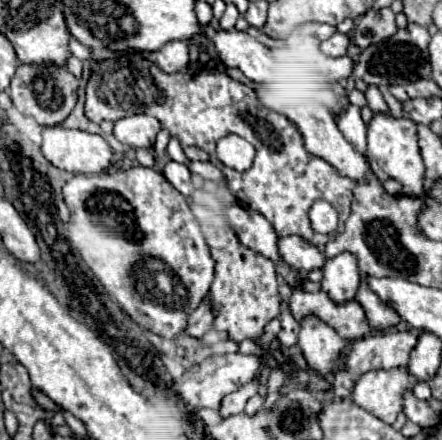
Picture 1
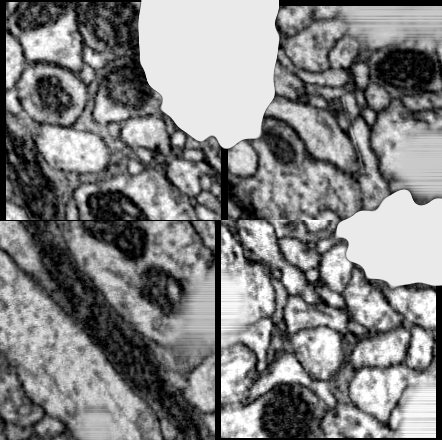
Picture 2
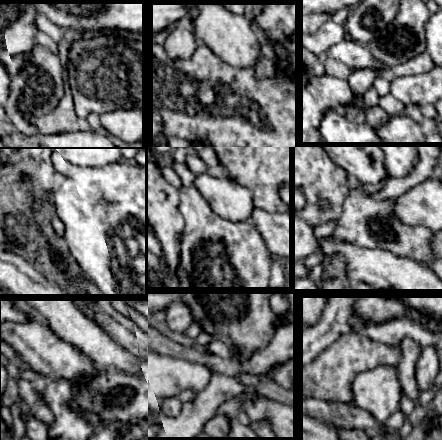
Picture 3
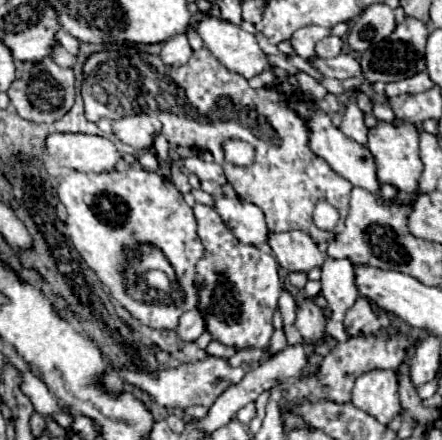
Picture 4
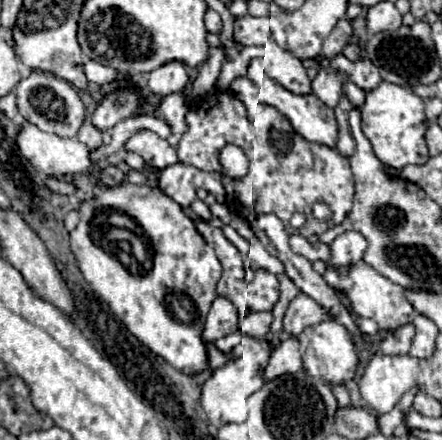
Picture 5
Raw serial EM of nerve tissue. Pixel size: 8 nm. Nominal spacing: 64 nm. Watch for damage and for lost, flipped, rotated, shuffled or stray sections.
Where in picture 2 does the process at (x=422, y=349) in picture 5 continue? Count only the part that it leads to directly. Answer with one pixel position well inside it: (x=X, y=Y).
(x=419, y=357)

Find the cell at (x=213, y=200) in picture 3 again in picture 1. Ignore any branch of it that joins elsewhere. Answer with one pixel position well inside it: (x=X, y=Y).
(x=254, y=231)

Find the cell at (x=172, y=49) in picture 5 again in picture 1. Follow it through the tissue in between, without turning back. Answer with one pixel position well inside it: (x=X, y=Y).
(x=107, y=6)

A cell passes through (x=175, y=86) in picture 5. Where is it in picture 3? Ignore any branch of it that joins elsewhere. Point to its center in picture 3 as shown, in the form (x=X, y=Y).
(x=181, y=44)

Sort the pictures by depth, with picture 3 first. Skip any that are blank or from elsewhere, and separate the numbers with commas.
3, 4, 1, 2, 5

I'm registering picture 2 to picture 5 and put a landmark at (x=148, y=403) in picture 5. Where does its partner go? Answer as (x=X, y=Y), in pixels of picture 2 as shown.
(x=142, y=393)

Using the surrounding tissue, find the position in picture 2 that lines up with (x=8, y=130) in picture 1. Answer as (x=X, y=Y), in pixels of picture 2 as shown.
(x=13, y=132)

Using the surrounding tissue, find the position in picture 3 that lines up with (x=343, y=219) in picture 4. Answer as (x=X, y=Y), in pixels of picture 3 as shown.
(x=340, y=205)

